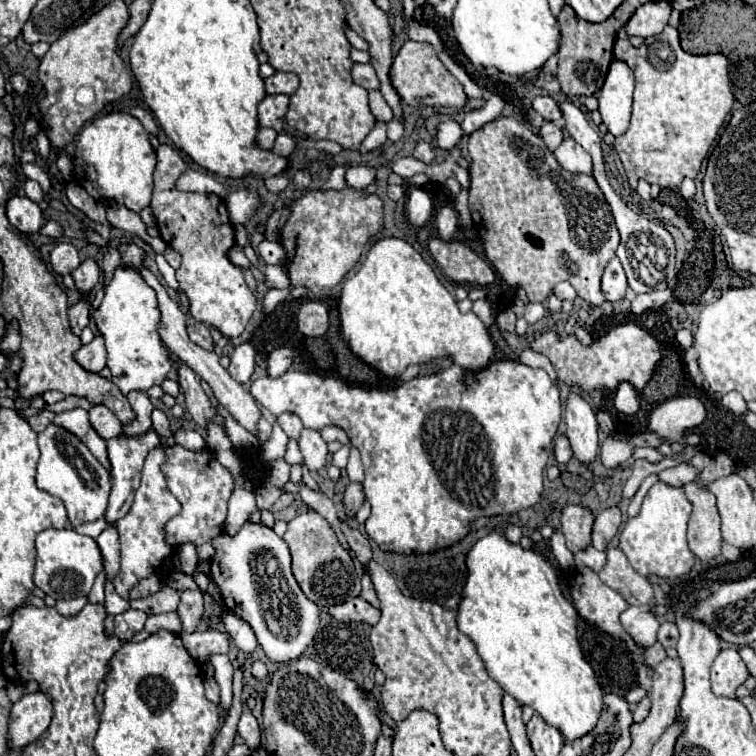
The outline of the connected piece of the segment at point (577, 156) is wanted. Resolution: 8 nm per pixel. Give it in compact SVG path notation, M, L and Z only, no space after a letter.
M567 137L555 149L555 159L569 173L587 173L587 175L593 173L591 155L575 139L571 139L571 137Z

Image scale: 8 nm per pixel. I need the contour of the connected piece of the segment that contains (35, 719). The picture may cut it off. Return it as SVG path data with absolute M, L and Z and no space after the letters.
M43 691L23 695L9 715L9 745L13 749L33 743L51 723L53 705Z

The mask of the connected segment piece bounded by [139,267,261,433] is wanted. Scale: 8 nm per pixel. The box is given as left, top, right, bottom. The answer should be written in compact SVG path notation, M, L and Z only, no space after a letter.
M139 267L139 273L141 273L143 281L147 281L147 285L149 285L151 289L155 289L155 293L157 293L159 311L161 311L161 321L159 321L159 337L161 337L161 341L163 341L163 343L169 347L169 351L173 351L183 363L187 363L203 381L209 383L209 387L213 389L215 397L219 399L219 403L239 421L239 425L243 425L243 427L245 427L247 431L251 431L251 433L257 433L257 421L259 421L259 417L261 417L261 411L259 411L255 399L251 397L251 393L247 393L247 389L245 389L243 385L239 385L235 379L231 379L231 375L219 365L219 357L217 357L215 351L205 351L205 349L201 349L199 345L195 345L195 343L189 339L189 335L187 335L187 331L185 331L185 315L183 315L183 311L179 309L177 303L173 303L173 301L169 299L165 287L163 287L163 285L159 283L159 279L151 273L151 269Z

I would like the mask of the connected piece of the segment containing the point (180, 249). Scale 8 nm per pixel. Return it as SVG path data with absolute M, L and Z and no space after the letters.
M167 143L157 147L155 189L151 197L153 217L163 241L181 255L177 281L179 289L189 299L189 313L197 321L217 327L225 337L235 339L247 327L257 299L249 291L243 271L229 259L229 251L235 245L235 229L231 225L225 201L213 193L201 195L177 189L177 179L187 169L189 167L177 149Z

